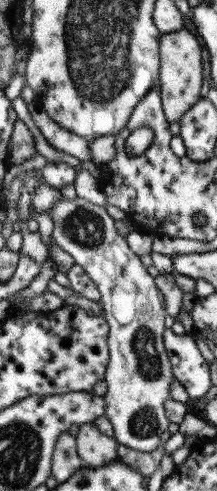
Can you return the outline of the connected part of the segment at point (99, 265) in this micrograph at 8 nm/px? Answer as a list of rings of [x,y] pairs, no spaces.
[[[79,197],[62,199],[48,210],[53,228],[50,236],[53,242],[67,254],[71,255],[74,264],[78,264],[91,282],[97,287],[100,294],[98,304],[102,308],[102,317],[106,320],[109,334],[107,334],[108,362],[105,368],[104,382],[106,392],[102,397],[105,402],[103,415],[109,420],[113,429],[113,438],[117,444],[122,444],[131,450],[151,452],[162,446],[166,436],[168,420],[165,416],[163,404],[169,400],[169,385],[173,381],[171,364],[165,353],[165,327],[163,327],[164,298],[156,287],[139,257],[133,254],[123,236],[120,236],[113,227],[113,219],[105,213],[103,206],[97,206]]]

